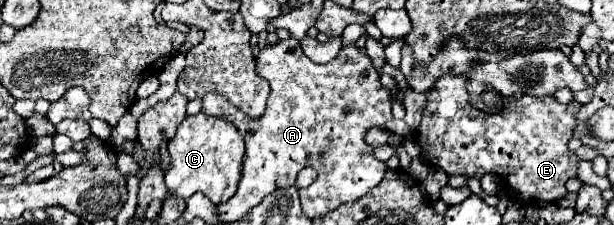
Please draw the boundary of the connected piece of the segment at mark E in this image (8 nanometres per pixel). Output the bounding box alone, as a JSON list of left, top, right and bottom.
[417,76,579,202]

